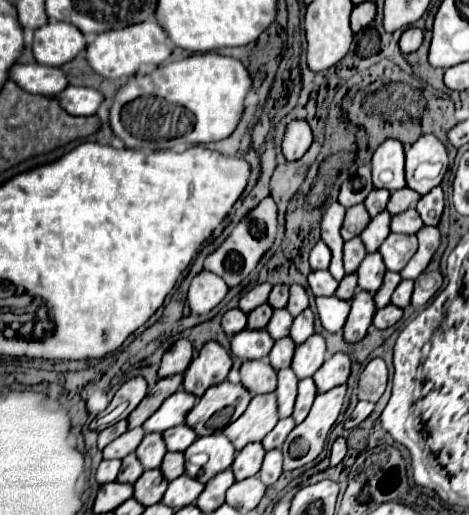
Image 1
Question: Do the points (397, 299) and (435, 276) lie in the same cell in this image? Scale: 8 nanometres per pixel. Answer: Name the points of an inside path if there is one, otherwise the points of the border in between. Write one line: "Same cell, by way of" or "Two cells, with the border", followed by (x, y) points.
Two cells, with the border (410, 305), (410, 294), (412, 294), (413, 292), (414, 280)

